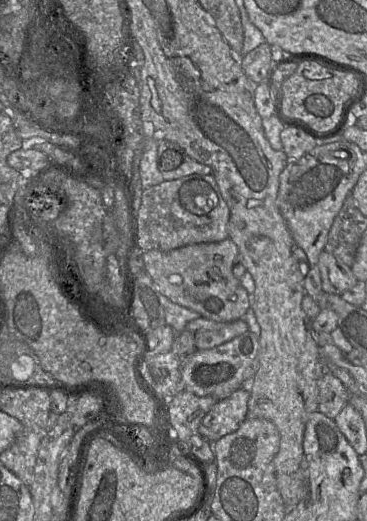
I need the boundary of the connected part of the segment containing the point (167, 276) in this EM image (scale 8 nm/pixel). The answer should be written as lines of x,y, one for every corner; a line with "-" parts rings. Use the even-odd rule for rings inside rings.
228,238
220,242
186,245
170,251
145,251
142,258
159,293
176,304
198,312
202,317
230,323
243,319
251,307
250,293
232,272
238,253
237,245

